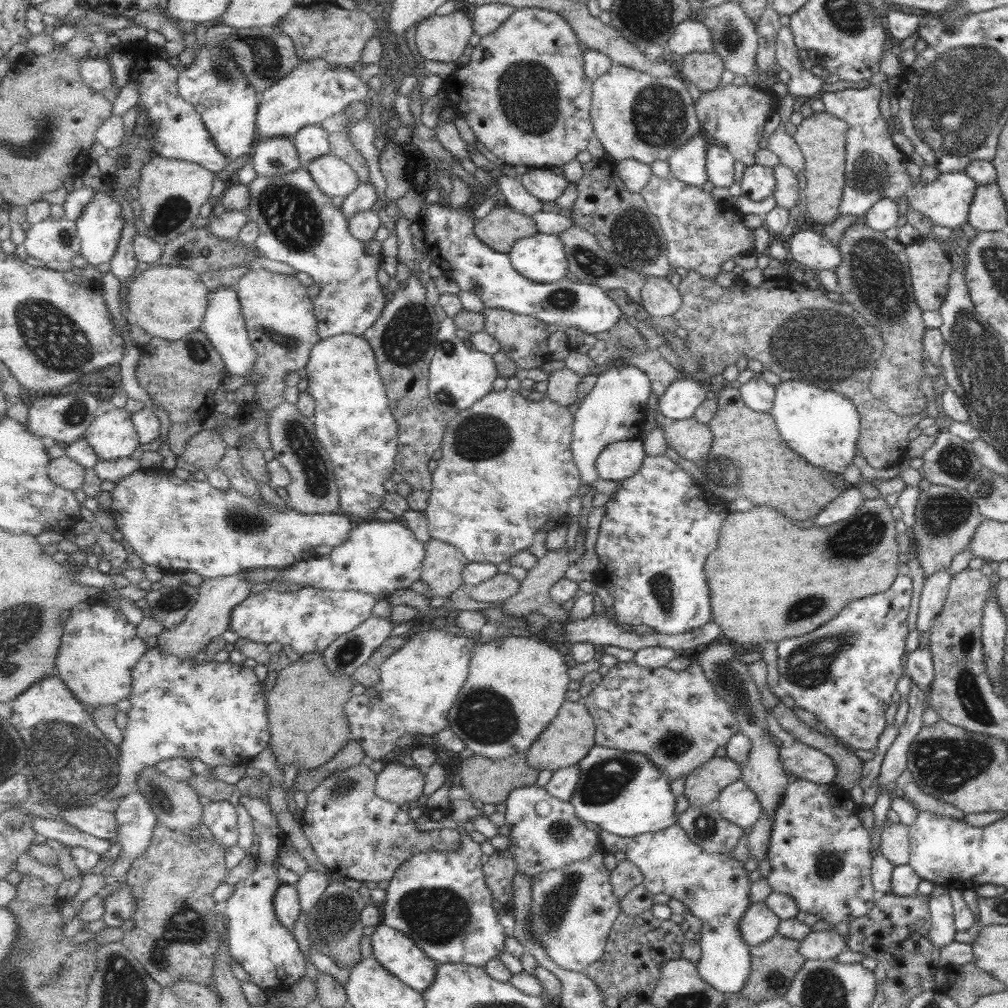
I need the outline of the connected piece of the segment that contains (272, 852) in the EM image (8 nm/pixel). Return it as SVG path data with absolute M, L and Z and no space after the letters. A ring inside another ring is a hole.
M237 795L236 799L252 816L253 829L259 836L258 850L254 852L258 858L255 870L248 879L234 885L234 893L227 900L228 945L232 958L249 974L249 980L267 994L272 994L275 988L294 986L299 978L307 976L303 952L299 950L293 932L281 923L276 914L275 898L283 882L279 880L275 862L278 862L279 846L288 836L280 827L276 814L271 812L267 800L242 795Z

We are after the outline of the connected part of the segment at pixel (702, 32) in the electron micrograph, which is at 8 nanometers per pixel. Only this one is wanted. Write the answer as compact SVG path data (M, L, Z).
M689 18L677 25L675 34L668 43L670 55L687 55L695 52L712 51L712 39L709 29L701 23Z

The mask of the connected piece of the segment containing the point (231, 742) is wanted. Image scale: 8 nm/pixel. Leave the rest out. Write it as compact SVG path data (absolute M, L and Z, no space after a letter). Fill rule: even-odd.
M151 647L140 662L137 663L137 667L133 670L133 694L131 694L132 707L127 713L127 724L125 727L125 740L120 744L121 746L121 784L127 785L133 783L134 786L138 786L137 773L143 771L143 769L157 765L163 760L169 758L197 758L201 762L205 763L212 768L215 766L231 766L231 765L243 765L248 766L251 758L255 758L257 754L261 754L265 748L270 746L270 740L272 739L272 732L270 731L270 718L268 715L268 699L267 690L264 689L263 683L259 682L259 678L255 676L253 669L247 668L243 663L235 664L233 660L225 662L217 661L202 661L195 660L195 657L179 657L173 653L165 653L161 651L161 647Z

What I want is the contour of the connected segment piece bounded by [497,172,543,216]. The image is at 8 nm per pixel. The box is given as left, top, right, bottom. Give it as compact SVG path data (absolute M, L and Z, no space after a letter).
M501 172L497 181L498 187L509 206L529 216L543 210L543 201L529 194L521 180L517 181L517 178Z

